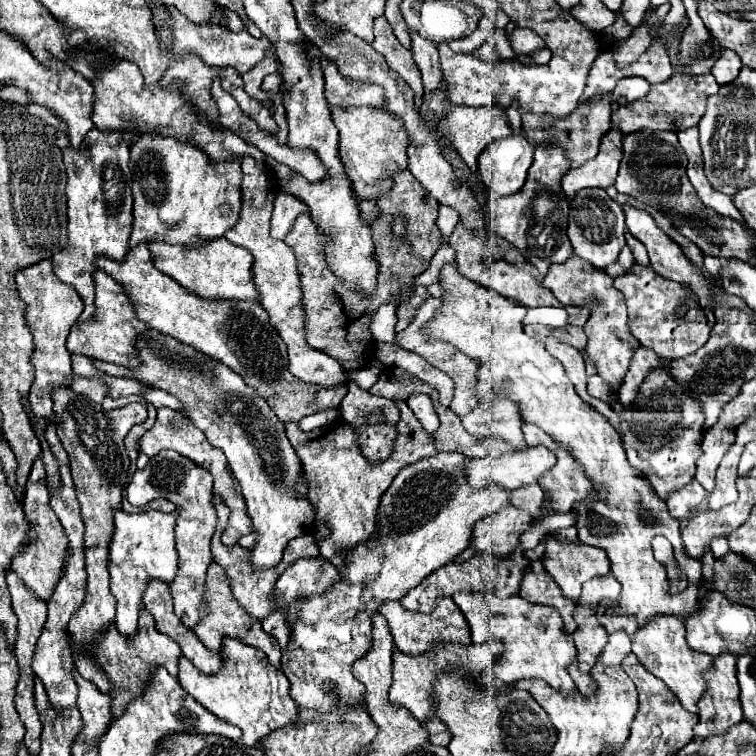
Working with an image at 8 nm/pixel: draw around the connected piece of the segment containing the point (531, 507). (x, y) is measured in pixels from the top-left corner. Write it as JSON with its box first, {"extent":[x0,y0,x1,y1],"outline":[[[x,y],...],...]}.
{"extent":[511,485,543,517],"outline":[[[529,485],[511,493],[511,505],[515,509],[531,513],[531,517],[537,517],[541,501],[543,501],[543,489],[539,485]]]}

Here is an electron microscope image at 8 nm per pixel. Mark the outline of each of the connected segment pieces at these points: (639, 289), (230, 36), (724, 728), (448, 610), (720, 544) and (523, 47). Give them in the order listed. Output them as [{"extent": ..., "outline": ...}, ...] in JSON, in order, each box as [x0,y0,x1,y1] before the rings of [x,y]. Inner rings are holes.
[{"extent":[613,265,709,359],"outline":[[[633,265],[627,273],[613,281],[615,289],[625,295],[629,309],[629,329],[647,349],[653,349],[663,359],[679,359],[695,353],[709,339],[709,325],[705,311],[691,299],[681,283],[659,277],[651,267]],[[681,305],[687,305],[685,313],[677,313]]]},{"extent":[167,7,275,75],"outline":[[[167,7],[167,9],[171,13],[171,25],[173,25],[173,37],[175,37],[173,53],[177,53],[177,55],[183,55],[185,51],[191,51],[191,53],[197,53],[211,67],[231,65],[241,75],[247,73],[253,65],[257,65],[265,57],[265,53],[271,53],[275,57],[275,49],[265,37],[255,39],[247,31],[235,33],[235,31],[231,31],[227,27],[221,27],[221,25],[197,25],[197,23],[191,23],[187,17],[183,17],[175,7]]]},{"extent":[693,655,743,739],"outline":[[[723,655],[715,659],[715,665],[711,671],[705,673],[705,679],[707,679],[707,693],[703,695],[703,701],[699,701],[699,723],[693,729],[695,737],[701,739],[711,735],[709,729],[715,729],[715,735],[725,735],[743,721],[743,709],[739,705],[739,683],[735,677],[735,657]]]},{"extent":[379,597,471,655],"outline":[[[441,597],[441,601],[437,603],[437,609],[429,615],[411,613],[407,609],[403,609],[403,605],[399,601],[383,603],[379,613],[387,619],[397,649],[407,655],[419,655],[429,649],[435,649],[435,645],[445,645],[445,643],[461,643],[461,645],[471,643],[469,625],[467,625],[461,609],[455,605],[455,601],[451,597]]]},{"extent":[711,537,729,559],"outline":[[[725,537],[713,539],[713,541],[711,541],[711,551],[713,551],[713,557],[715,557],[715,559],[723,559],[723,557],[729,553],[727,539],[725,539]]]},{"extent":[511,27,545,53],"outline":[[[516,27],[511,35],[511,45],[515,53],[535,53],[545,47],[543,39],[537,33],[531,33],[527,28]]]}]

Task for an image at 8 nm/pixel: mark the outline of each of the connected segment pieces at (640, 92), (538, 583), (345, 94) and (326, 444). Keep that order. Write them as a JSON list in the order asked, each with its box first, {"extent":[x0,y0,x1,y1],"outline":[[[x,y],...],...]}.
[{"extent":[613,77,649,109],"outline":[[[623,77],[617,81],[617,87],[613,89],[613,109],[617,109],[617,97],[625,97],[627,101],[645,97],[649,89],[649,83],[643,77]]]},{"extent":[519,561,577,635],"outline":[[[533,561],[525,569],[525,577],[521,581],[519,595],[533,605],[547,605],[547,607],[557,609],[559,615],[563,617],[567,635],[571,635],[577,629],[577,623],[573,619],[575,601],[571,601],[569,597],[563,597],[563,593],[559,591],[559,585],[555,585],[553,577],[543,569],[541,561]]]},{"extent":[323,63,383,107],"outline":[[[323,63],[325,75],[325,95],[331,107],[361,107],[361,105],[379,105],[383,101],[383,89],[379,85],[359,85],[343,79],[335,65]]]},{"extent":[287,401,437,569],"outline":[[[395,401],[395,405],[401,413],[401,421],[397,423],[399,437],[393,445],[391,457],[379,465],[371,465],[363,459],[351,425],[337,423],[309,433],[303,433],[297,427],[297,423],[287,425],[287,437],[293,449],[299,453],[299,459],[303,461],[305,477],[309,481],[309,497],[311,497],[311,505],[315,505],[315,523],[323,523],[331,529],[329,535],[323,537],[323,541],[317,541],[319,551],[337,569],[345,567],[345,559],[351,553],[351,549],[355,549],[355,545],[377,537],[379,501],[387,491],[387,487],[391,485],[391,481],[397,477],[399,469],[437,453],[433,443],[435,439],[423,429],[423,425],[419,425],[419,419],[413,417],[407,403]]]}]

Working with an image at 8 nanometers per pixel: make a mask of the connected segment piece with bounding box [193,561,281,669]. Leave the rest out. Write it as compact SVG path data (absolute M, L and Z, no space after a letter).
M215 561L211 563L211 567L207 571L207 615L203 617L203 621L193 631L199 637L199 641L205 647L209 647L211 651L221 653L223 639L233 637L233 639L239 639L247 645L253 645L253 647L261 649L267 655L271 665L275 665L277 669L281 667L281 647L279 647L279 643L269 633L263 633L261 621L251 617L245 611L245 607L241 607L239 601L235 601L235 595L231 593L231 581L227 581L227 571L223 571Z

